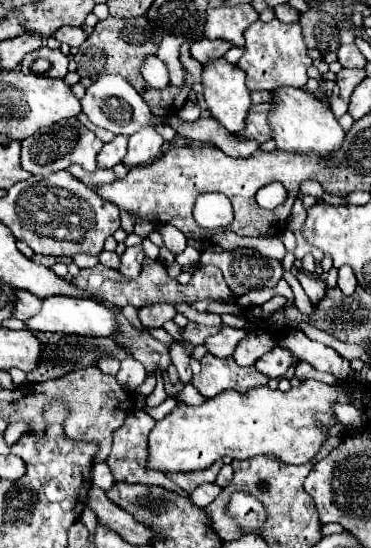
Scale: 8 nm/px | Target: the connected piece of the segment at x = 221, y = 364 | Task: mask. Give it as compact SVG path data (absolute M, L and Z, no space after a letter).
M208 353L200 363L202 371L200 375L194 375L190 383L208 399L216 397L226 389L248 391L252 387L268 383L268 377L264 373L258 373L258 369L254 367L238 367L232 357L218 359Z

